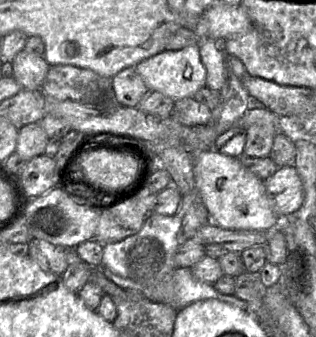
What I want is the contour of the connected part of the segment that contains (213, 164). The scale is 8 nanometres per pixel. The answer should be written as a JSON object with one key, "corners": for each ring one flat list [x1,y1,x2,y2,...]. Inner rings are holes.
{"corners":[[215,149,202,150,194,158,193,174,210,221,215,225,227,230,267,231,280,224,282,219,267,194,265,181,245,168,238,157]]}

